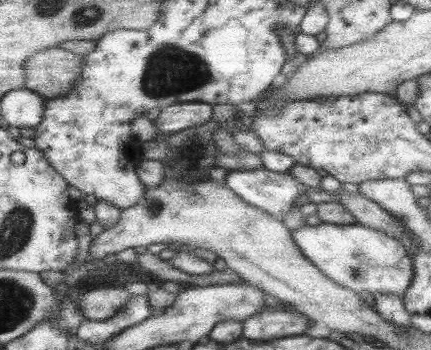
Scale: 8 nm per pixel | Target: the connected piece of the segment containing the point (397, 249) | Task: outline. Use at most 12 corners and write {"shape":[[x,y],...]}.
{"shape":[[359,224],[292,232],[327,278],[402,298],[414,262],[401,241]]}

